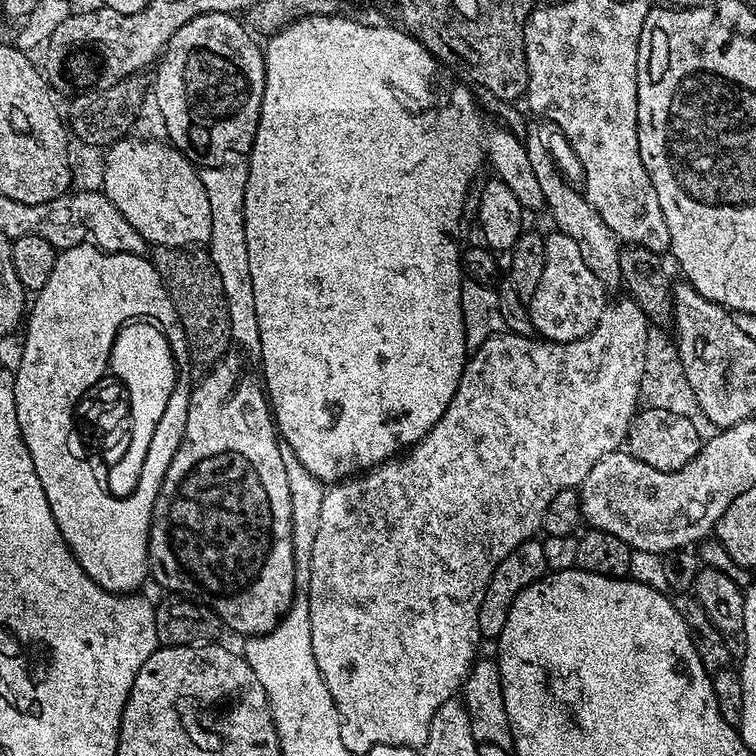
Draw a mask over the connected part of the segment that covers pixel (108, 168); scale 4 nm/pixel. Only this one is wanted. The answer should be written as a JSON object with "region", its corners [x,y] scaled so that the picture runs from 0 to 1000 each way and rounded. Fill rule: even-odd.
{"region":[[[160,183],[142,197],[138,209],[138,242],[135,253],[148,271],[161,283],[161,288],[167,288],[167,294],[172,294],[172,299],[177,299],[177,304],[183,304],[183,310],[188,310],[188,315],[194,317],[197,324],[210,325],[213,328],[249,328],[250,325],[274,324],[278,315],[278,267],[272,267],[272,251],[265,239],[265,228],[254,218],[254,216],[243,208],[243,205],[229,196],[221,188],[210,190],[206,185],[172,185],[173,183]]]}

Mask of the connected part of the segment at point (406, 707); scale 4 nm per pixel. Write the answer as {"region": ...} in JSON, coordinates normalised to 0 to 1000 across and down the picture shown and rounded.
{"region":[[[835,394],[816,402],[806,401],[788,435],[771,450],[737,455],[704,444],[657,442],[638,452],[623,467],[603,520],[562,577],[544,594],[525,602],[485,624],[451,635],[435,644],[426,659],[415,701],[415,717],[405,728],[407,735],[407,811],[410,854],[418,877],[421,898],[442,938],[447,954],[447,972],[452,987],[463,997],[484,997],[495,987],[521,987],[536,992],[560,984],[566,960],[579,934],[599,925],[631,872],[632,802],[640,788],[646,766],[653,759],[659,743],[690,717],[705,713],[716,702],[721,677],[741,651],[766,647],[775,627],[796,606],[816,597],[831,581],[831,566],[844,544],[848,512],[853,505],[854,444],[860,423]]]}

